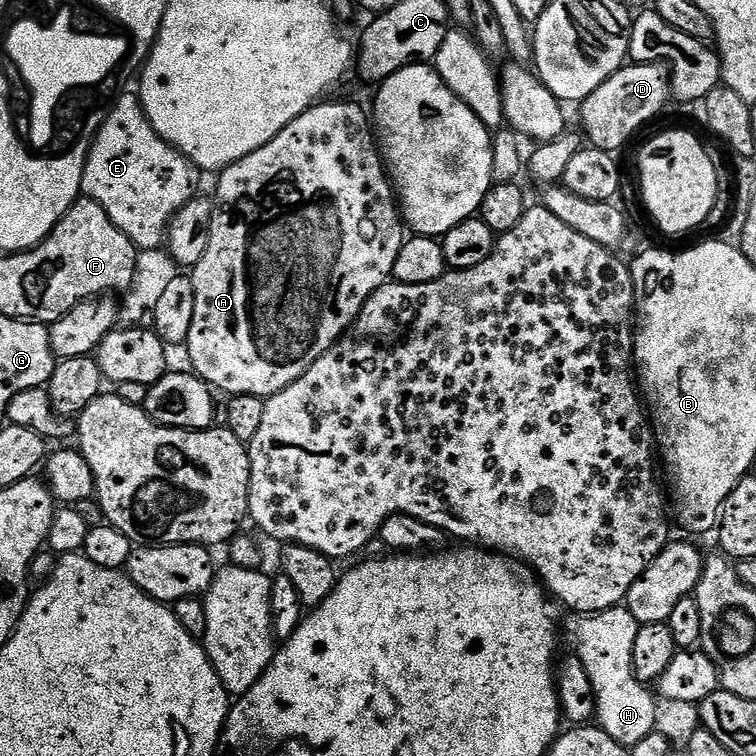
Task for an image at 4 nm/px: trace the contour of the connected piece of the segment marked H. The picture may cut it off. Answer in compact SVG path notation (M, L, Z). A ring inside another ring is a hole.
M626 606L607 608L591 614L569 615L568 632L576 643L574 655L581 660L589 675L596 700L595 723L614 742L631 750L642 738L656 731L657 701L634 674L632 655L634 638L638 638L639 622Z

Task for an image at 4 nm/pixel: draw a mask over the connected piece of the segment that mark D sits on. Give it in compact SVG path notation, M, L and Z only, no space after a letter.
M628 62L625 68L618 68L608 75L606 82L602 82L598 90L594 90L594 94L578 104L581 124L579 127L587 143L591 147L613 154L619 153L619 148L647 120L654 119L667 106L668 100L670 101L670 73L665 65Z

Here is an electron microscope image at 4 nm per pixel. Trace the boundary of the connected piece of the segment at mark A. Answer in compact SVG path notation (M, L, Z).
M321 102L315 108L308 108L290 126L283 128L266 146L254 150L246 158L234 162L219 173L220 181L216 184L216 196L212 206L212 221L208 231L206 254L191 269L190 277L194 288L194 316L186 345L189 348L190 360L193 362L193 373L213 389L228 392L233 396L270 397L286 390L290 382L302 378L326 350L351 328L356 315L364 309L365 302L381 286L392 280L394 262L406 239L406 228L402 223L398 201L394 195L391 180L380 155L378 141L374 135L370 116L356 104L328 104Z

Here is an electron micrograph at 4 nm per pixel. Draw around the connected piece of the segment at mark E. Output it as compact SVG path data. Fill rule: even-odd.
M138 96L118 101L111 119L98 130L92 148L88 151L80 190L87 199L98 202L98 206L102 206L106 214L110 214L110 222L114 222L114 226L118 226L118 230L122 230L122 234L126 234L126 238L130 238L137 249L159 249L165 243L168 226L178 210L182 210L186 202L196 199L201 191L200 176L202 177L201 169L178 149L167 144L154 130Z

